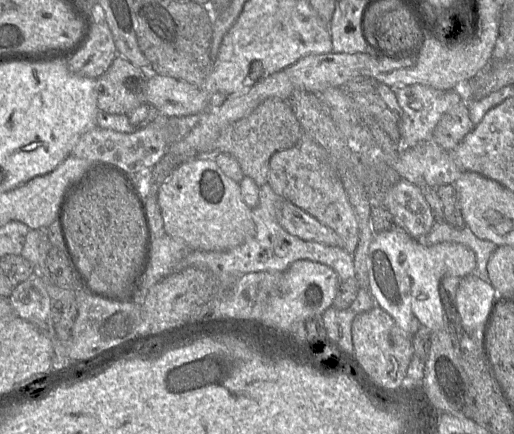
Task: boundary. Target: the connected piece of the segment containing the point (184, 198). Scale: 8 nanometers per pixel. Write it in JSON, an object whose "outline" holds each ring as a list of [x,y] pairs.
{"outline":[[[198,156],[178,166],[160,186],[157,194],[165,234],[194,250],[221,251],[234,248],[255,235],[251,210],[244,202],[240,186],[228,178],[214,161],[214,156]]]}

